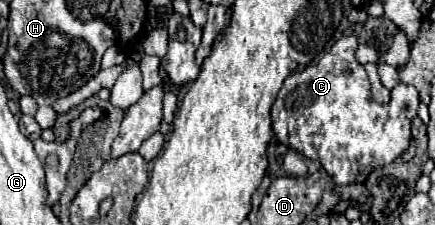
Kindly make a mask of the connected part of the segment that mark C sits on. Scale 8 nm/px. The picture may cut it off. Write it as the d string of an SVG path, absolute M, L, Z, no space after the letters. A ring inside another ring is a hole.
M355 34L339 38L317 64L285 78L271 108L279 142L311 160L319 160L337 184L365 182L373 170L401 156L411 142L409 126L419 108L417 90L403 82L393 88L389 104L375 102L365 68L355 60L355 50Z

